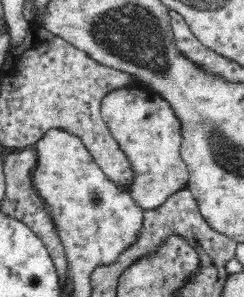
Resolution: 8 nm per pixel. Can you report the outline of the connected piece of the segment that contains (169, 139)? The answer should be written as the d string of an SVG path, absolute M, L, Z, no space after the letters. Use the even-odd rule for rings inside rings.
M118 88L99 102L102 123L134 165L134 186L128 193L144 210L160 206L169 196L186 189L189 170L182 158L184 130L174 107L151 89Z

